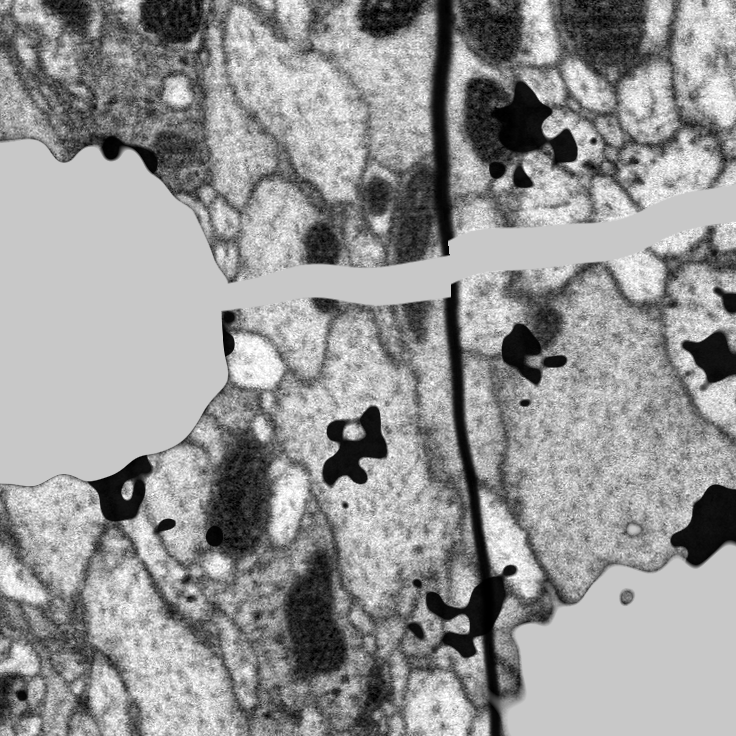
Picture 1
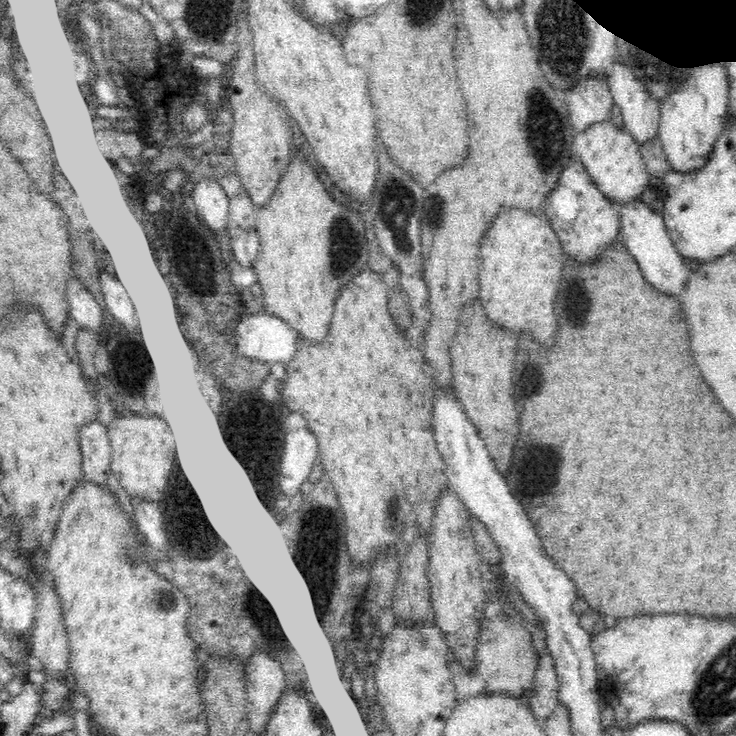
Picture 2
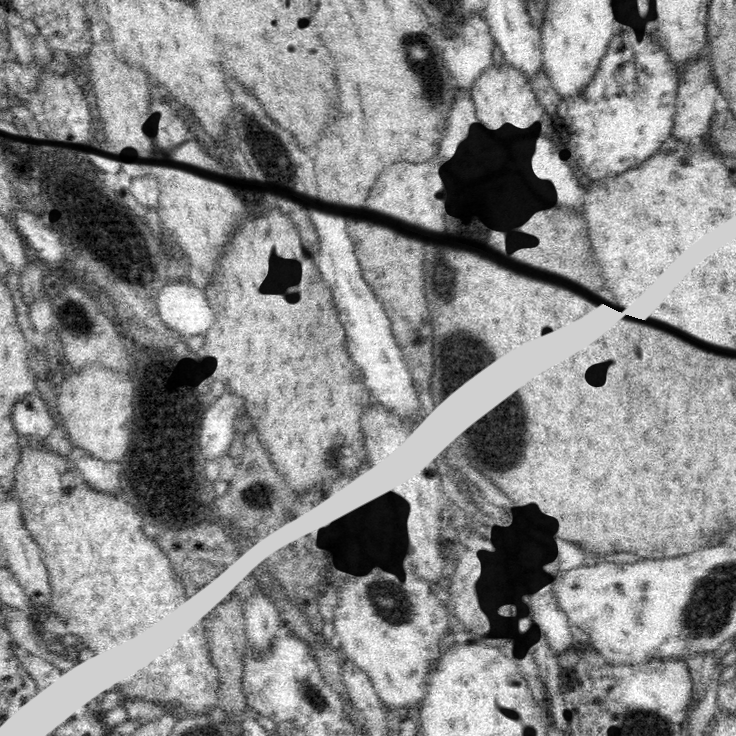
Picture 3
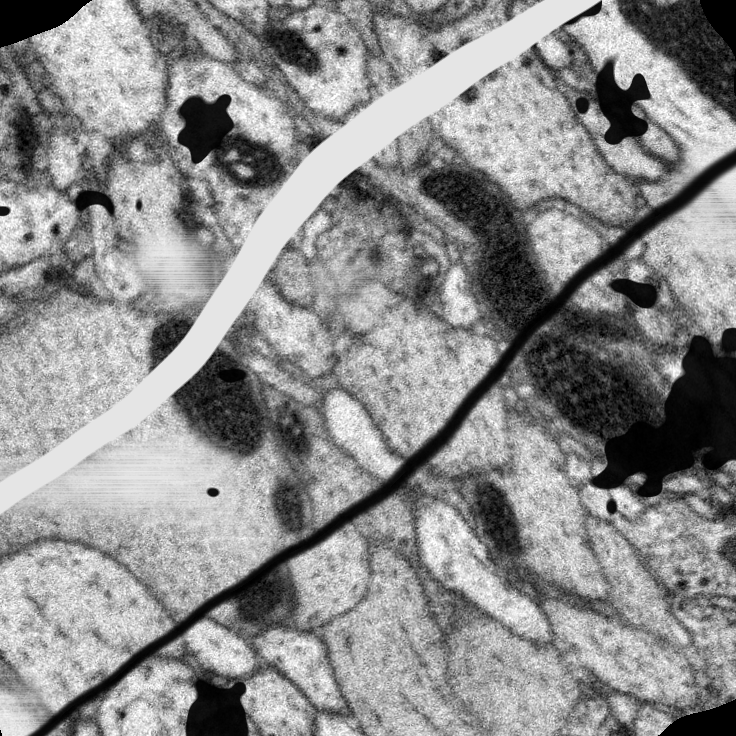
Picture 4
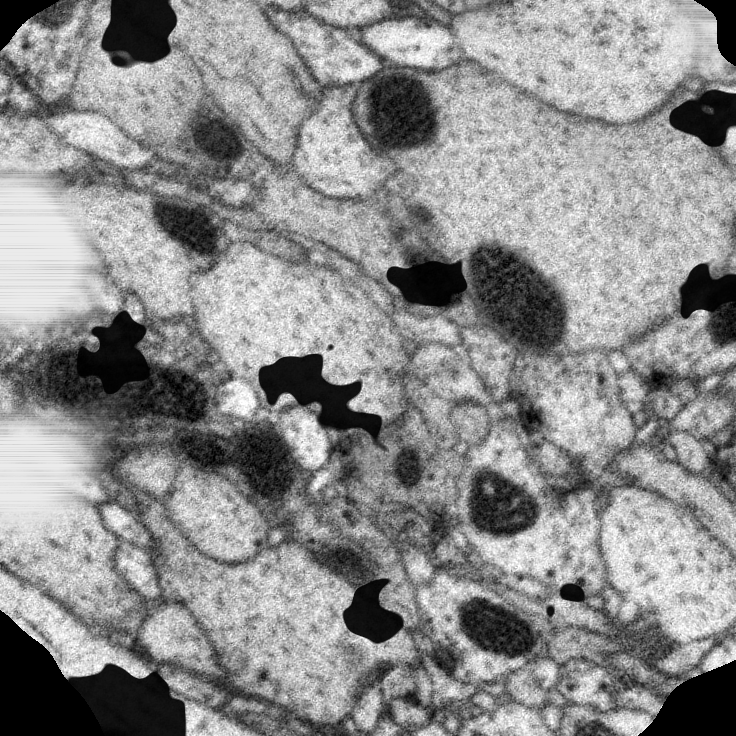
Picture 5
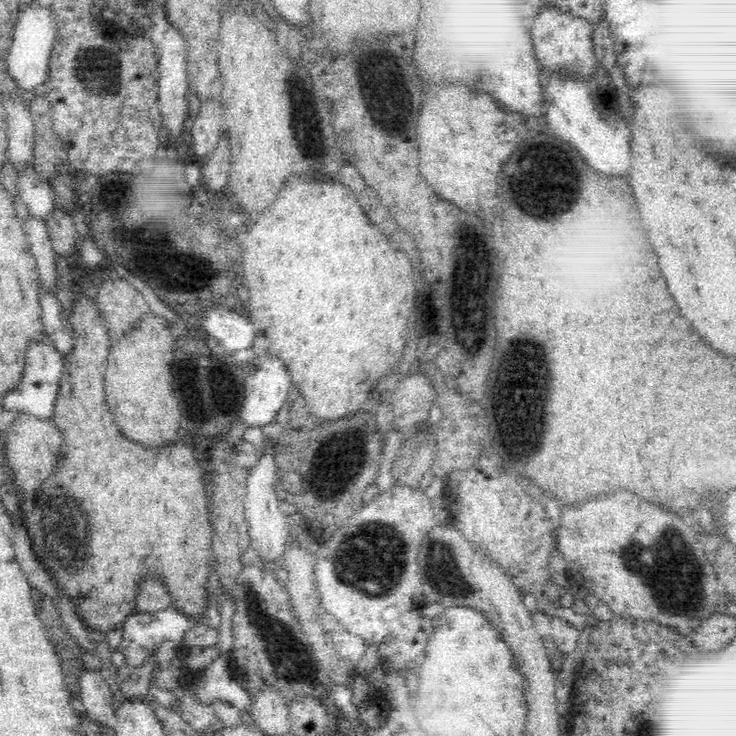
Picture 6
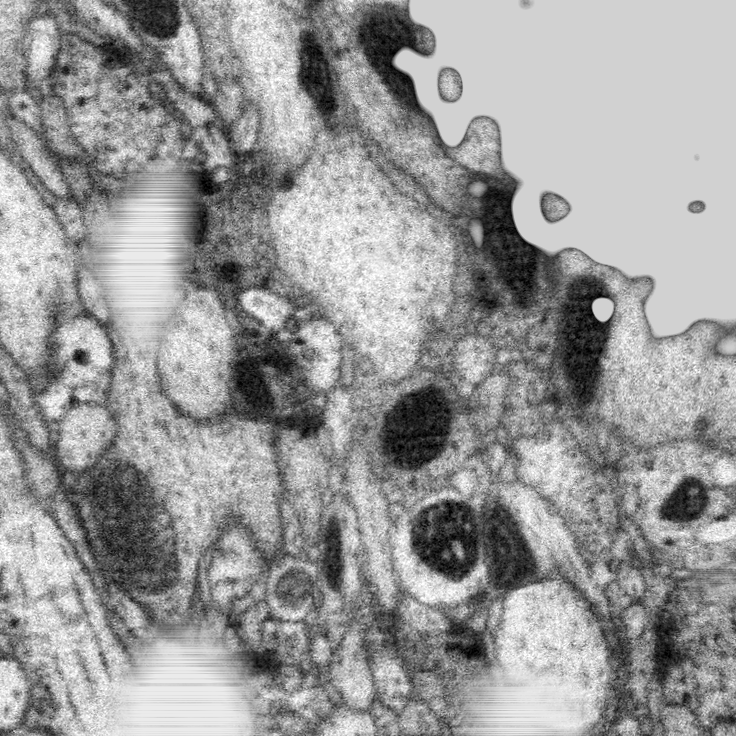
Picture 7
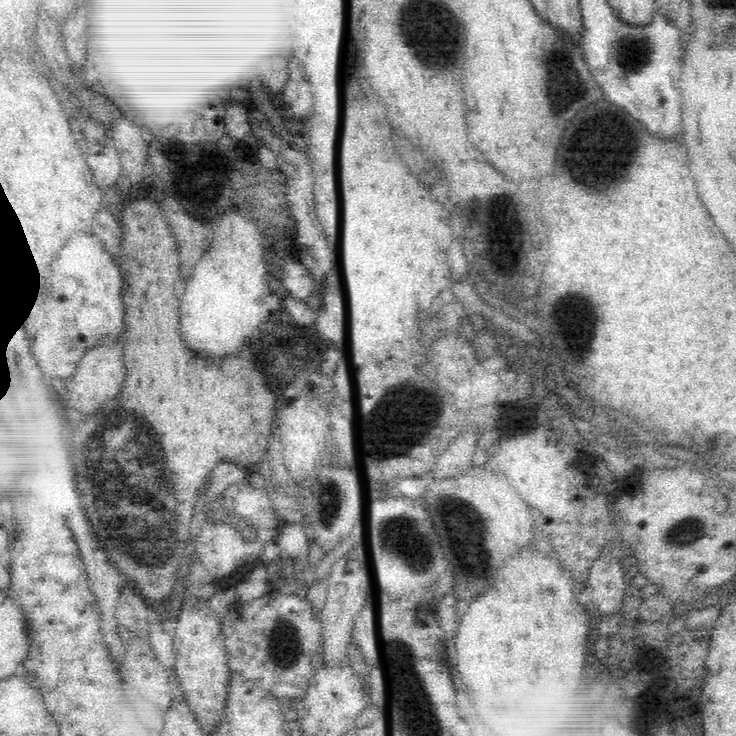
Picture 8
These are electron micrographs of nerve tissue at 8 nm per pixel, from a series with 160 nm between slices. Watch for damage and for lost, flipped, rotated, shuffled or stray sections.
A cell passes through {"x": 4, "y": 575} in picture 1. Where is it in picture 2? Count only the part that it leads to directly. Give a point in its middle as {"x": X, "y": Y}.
{"x": 17, "y": 604}

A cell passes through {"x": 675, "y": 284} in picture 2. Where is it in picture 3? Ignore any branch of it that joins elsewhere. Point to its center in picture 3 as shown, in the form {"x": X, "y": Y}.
{"x": 539, "y": 159}

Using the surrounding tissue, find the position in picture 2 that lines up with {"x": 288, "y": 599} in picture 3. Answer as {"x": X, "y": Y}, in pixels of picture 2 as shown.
{"x": 322, "y": 611}

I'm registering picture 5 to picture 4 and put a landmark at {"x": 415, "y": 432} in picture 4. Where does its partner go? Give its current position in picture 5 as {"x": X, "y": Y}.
{"x": 339, "y": 322}

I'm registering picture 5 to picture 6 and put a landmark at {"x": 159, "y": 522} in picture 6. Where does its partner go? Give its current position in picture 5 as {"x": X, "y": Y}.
{"x": 299, "y": 592}

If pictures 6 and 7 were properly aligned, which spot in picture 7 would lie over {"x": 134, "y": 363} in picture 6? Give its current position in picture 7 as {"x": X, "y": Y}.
{"x": 189, "y": 367}

